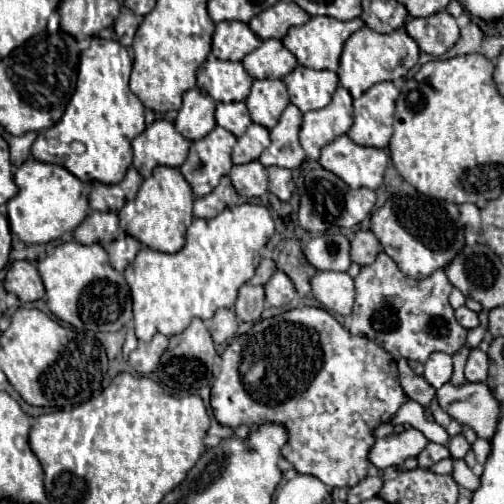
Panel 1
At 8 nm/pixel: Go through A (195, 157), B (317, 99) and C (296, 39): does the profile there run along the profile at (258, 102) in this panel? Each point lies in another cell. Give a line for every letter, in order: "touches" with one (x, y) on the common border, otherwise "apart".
A: apart
B: touches (286, 89)
C: apart

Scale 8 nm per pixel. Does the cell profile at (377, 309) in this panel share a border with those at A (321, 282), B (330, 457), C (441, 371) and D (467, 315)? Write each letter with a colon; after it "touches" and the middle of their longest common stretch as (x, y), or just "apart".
A: touches (354, 297)
B: touches (371, 339)
C: touches (437, 351)
D: touches (458, 321)

